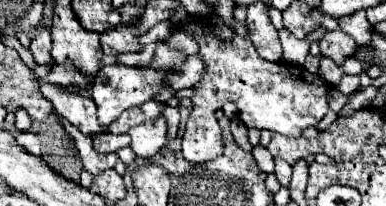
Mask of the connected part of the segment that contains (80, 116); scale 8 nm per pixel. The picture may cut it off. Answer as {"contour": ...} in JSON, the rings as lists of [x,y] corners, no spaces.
{"contour":[[[40,84],[40,92],[52,102],[54,110],[66,118],[70,124],[74,124],[82,134],[86,136],[96,136],[108,132],[108,128],[100,126],[98,114],[96,114],[96,104],[94,100],[84,94],[84,92],[66,92],[54,84]]]}

